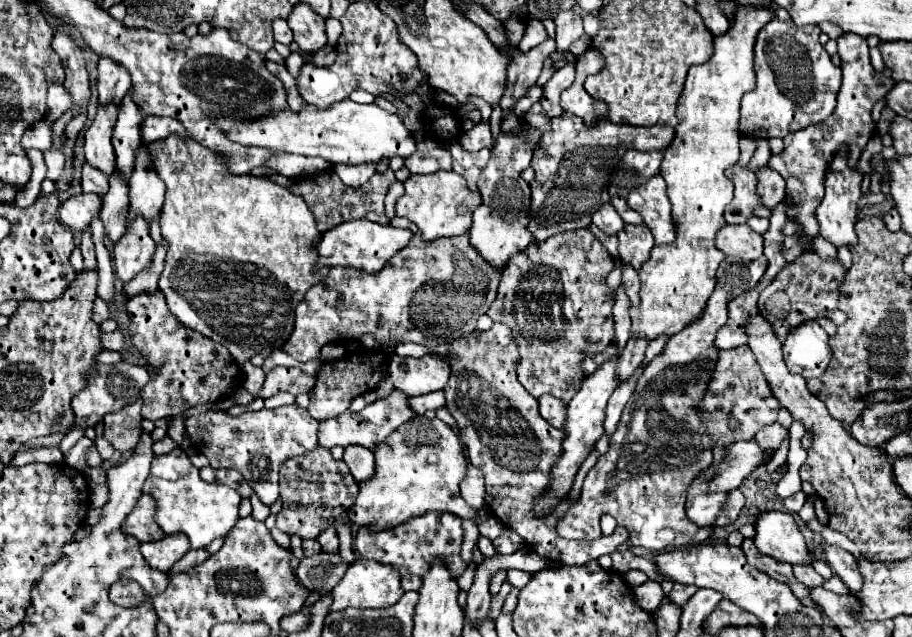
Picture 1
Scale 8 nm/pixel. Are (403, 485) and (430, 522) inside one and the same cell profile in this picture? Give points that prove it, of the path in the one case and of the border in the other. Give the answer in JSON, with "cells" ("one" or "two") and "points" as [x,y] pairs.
{"cells":"two","points":[[360,528],[368,528],[372,532],[382,532],[382,530],[404,525],[407,521],[430,512],[453,513],[454,516],[460,517],[462,520]]}

